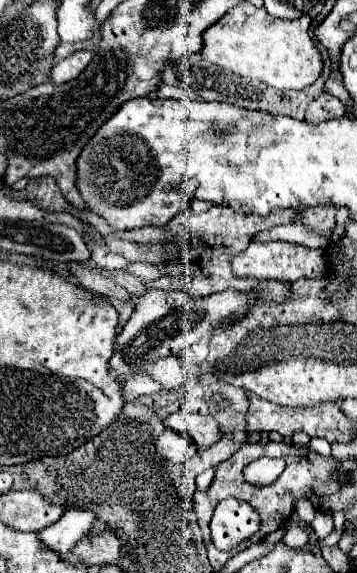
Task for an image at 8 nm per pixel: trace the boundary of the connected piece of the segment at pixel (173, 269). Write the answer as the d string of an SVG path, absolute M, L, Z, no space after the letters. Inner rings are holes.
M40 177L40 179L32 179L26 189L30 191L30 201L34 205L38 205L40 209L46 209L46 211L68 211L84 221L88 221L92 227L96 227L96 233L100 233L104 237L104 243L108 245L108 249L120 253L122 257L126 257L130 263L134 261L146 261L146 263L152 263L156 265L162 273L166 275L176 275L176 277L182 277L186 281L184 285L184 291L190 295L190 297L206 297L206 295L212 295L212 293L218 293L218 291L224 291L224 289L238 289L238 291L244 291L248 295L256 293L256 285L260 281L256 279L240 279L240 277L234 277L232 275L232 269L230 269L230 257L242 253L248 243L250 243L250 237L258 231L264 231L264 229L270 229L274 225L282 225L282 223L290 223L298 213L292 211L292 209L286 209L286 211L274 211L272 215L268 217L256 217L256 215L240 215L240 213L234 213L232 209L228 207L210 207L208 211L204 213L190 213L190 211L182 211L180 215L176 215L176 219L172 219L168 223L168 229L174 231L164 243L158 243L158 245L142 245L142 243L130 243L130 241L124 241L124 239L118 239L114 237L112 233L108 233L108 223L100 217L100 215L92 215L92 213L86 213L86 211L78 211L74 209L72 205L66 203L66 199L62 197L56 181L52 181L52 177ZM190 233L204 233L204 237L200 241L196 239L190 239L188 235Z

